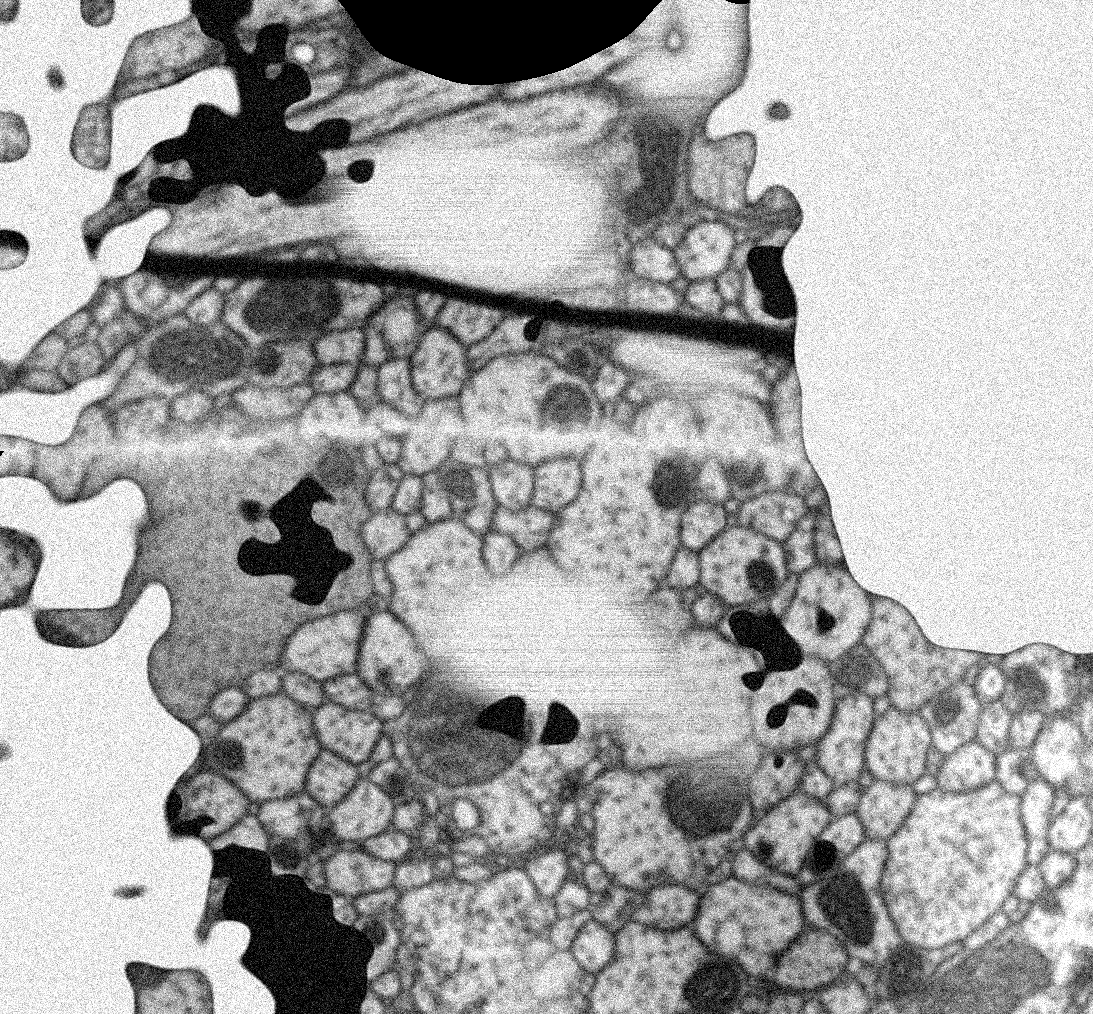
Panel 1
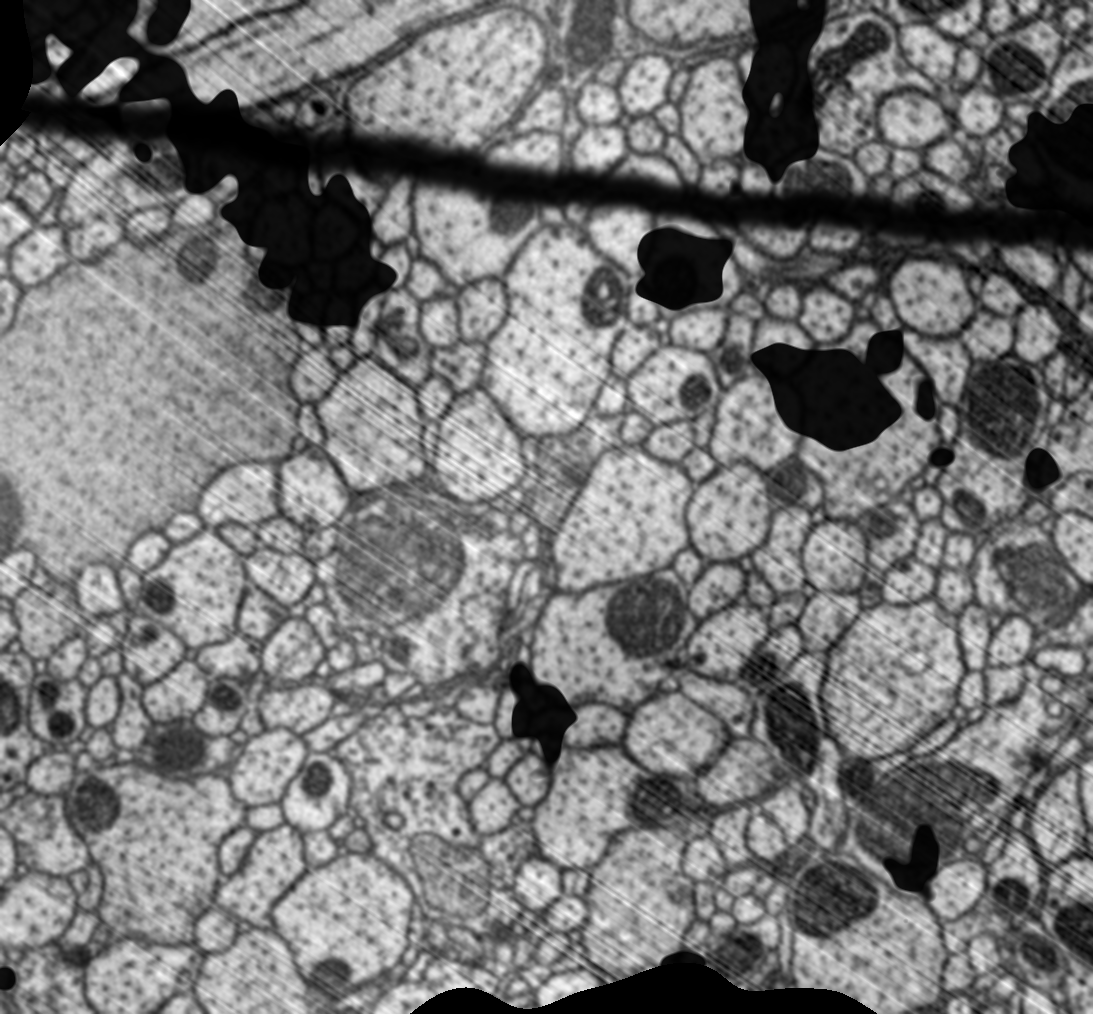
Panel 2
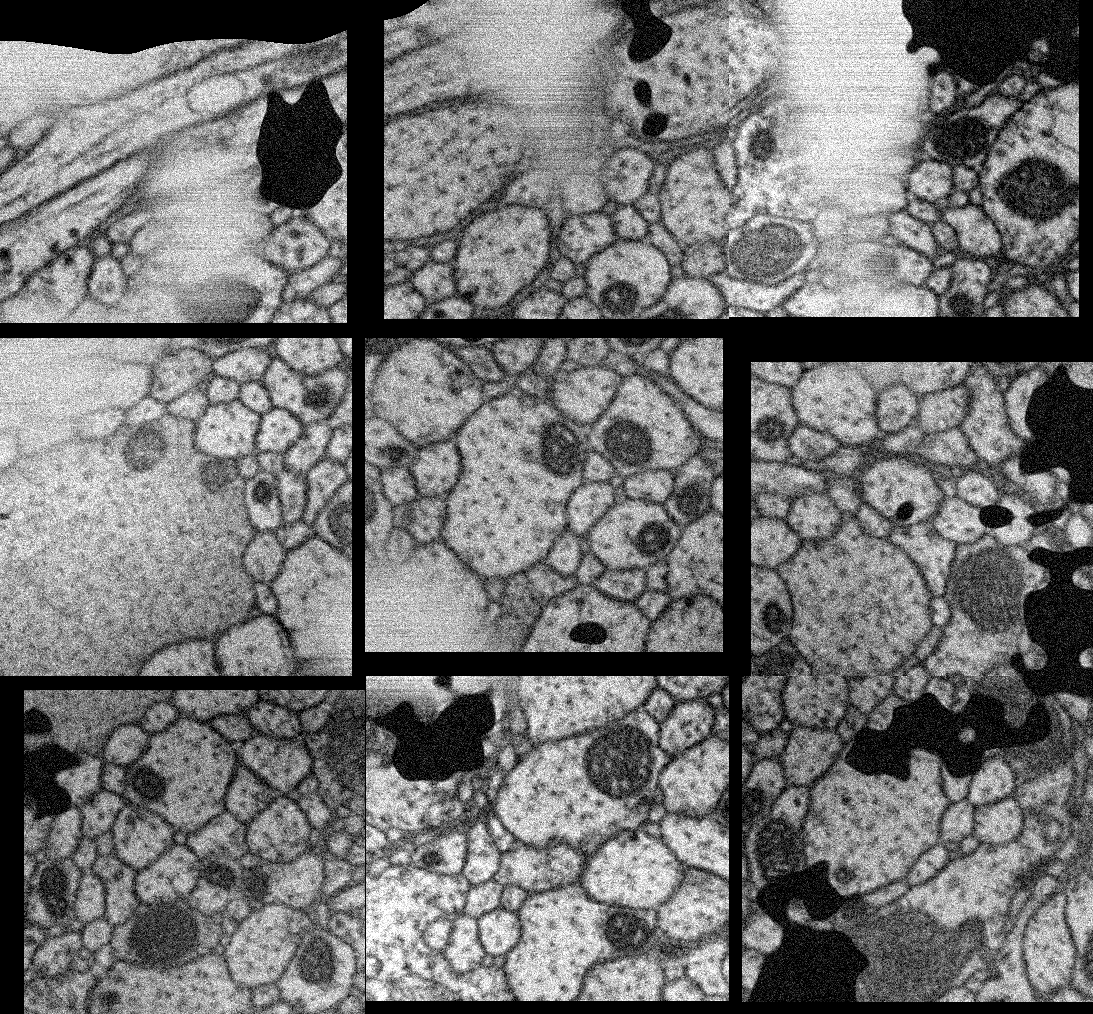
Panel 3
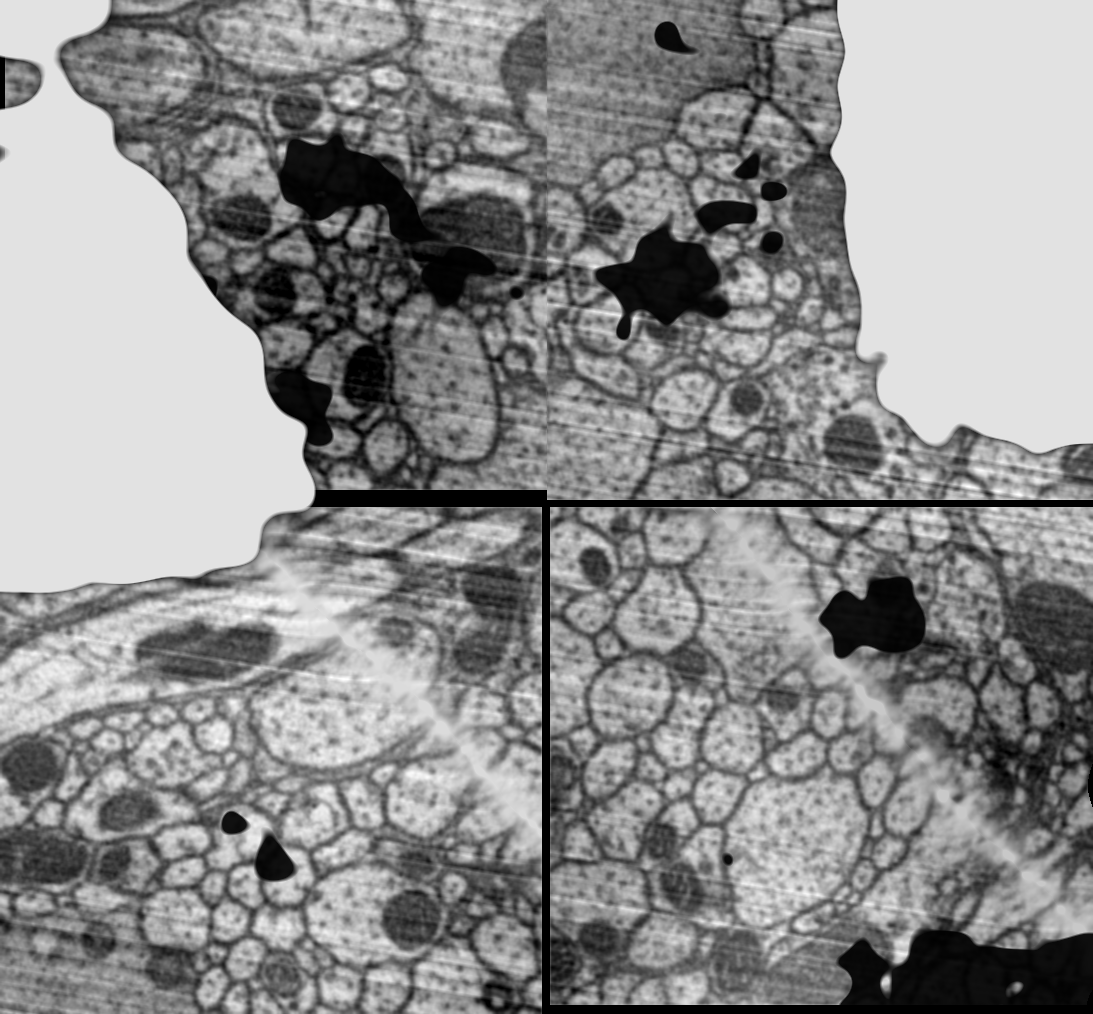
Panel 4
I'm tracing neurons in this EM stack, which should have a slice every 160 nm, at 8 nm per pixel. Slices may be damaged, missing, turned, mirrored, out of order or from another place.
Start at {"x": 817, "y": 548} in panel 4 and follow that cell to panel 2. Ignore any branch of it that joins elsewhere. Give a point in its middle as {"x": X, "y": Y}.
{"x": 947, "y": 365}

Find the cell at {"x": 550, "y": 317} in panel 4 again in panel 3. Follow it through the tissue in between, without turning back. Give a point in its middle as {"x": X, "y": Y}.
{"x": 91, "y": 900}

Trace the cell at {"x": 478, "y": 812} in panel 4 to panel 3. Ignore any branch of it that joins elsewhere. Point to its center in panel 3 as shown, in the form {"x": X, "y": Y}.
{"x": 540, "y": 313}

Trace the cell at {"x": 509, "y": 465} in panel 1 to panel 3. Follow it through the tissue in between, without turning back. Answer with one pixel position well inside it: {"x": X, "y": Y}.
{"x": 399, "y": 485}

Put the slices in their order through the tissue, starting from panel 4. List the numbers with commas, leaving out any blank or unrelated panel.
4, 1, 2, 3

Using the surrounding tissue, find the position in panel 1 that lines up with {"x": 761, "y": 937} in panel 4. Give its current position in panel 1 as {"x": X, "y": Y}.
{"x": 934, "y": 954}

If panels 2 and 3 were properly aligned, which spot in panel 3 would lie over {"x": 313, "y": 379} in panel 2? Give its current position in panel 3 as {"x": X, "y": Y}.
{"x": 262, "y": 558}

